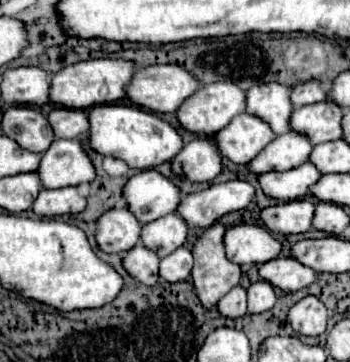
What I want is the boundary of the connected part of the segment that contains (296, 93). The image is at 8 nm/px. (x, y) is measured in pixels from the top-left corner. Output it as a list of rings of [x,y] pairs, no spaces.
[[[307,81],[307,83],[301,83],[301,85],[293,87],[291,99],[293,99],[293,107],[303,107],[303,105],[325,101],[327,91],[319,81]]]

